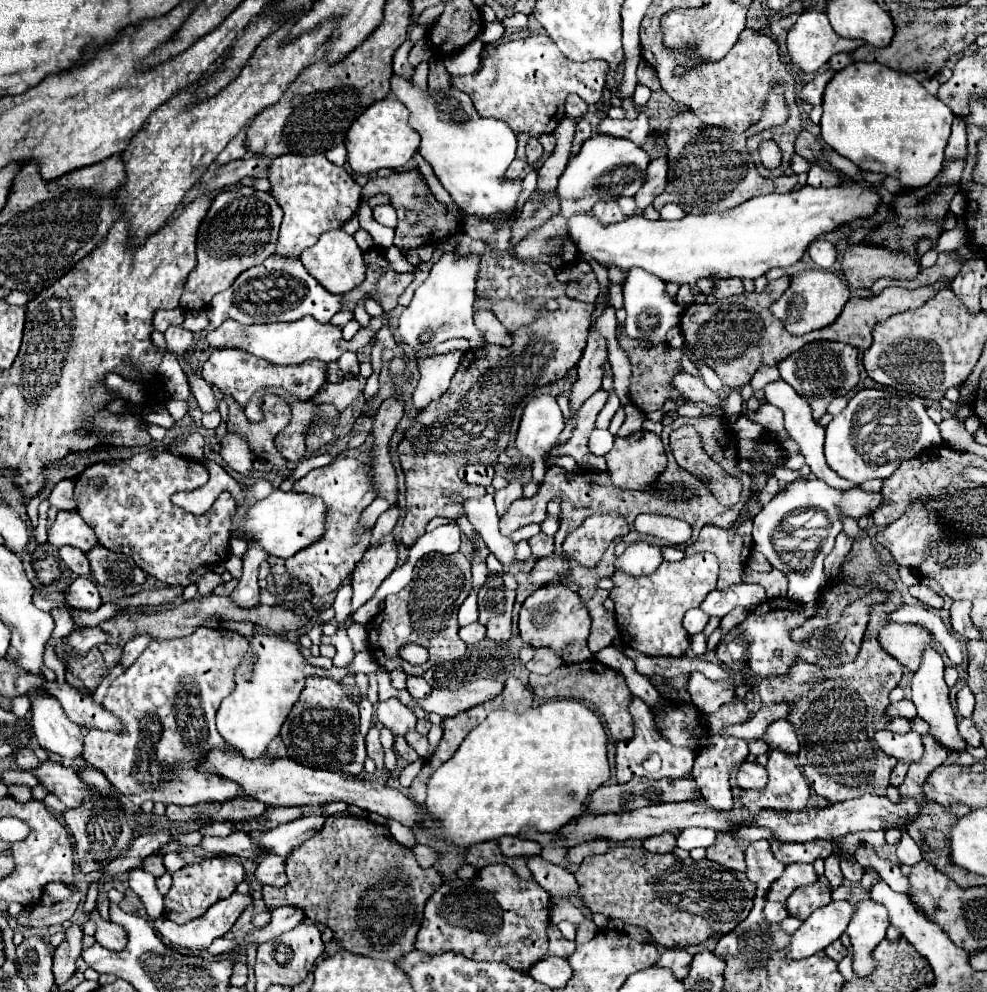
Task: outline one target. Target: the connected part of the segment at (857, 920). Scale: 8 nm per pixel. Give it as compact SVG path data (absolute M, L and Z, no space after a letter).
M859 900L855 904L853 918L847 926L847 934L853 944L853 970L857 976L871 974L875 962L871 950L885 938L889 920L885 908L873 900Z

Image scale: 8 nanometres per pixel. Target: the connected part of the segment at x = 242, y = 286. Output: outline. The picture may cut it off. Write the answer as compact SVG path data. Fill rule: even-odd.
M271 254L261 266L245 270L229 290L215 294L207 306L207 318L211 326L219 326L223 320L233 318L241 324L265 324L265 322L293 322L303 316L313 316L317 322L327 324L337 314L341 298L327 292L319 282L301 266L299 258Z

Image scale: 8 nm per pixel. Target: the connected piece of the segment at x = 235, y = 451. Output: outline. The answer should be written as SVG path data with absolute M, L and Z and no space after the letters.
M227 432L225 436L225 446L221 448L221 456L233 470L241 474L249 474L255 462L255 456L251 454L245 438L239 434L231 434L231 432Z

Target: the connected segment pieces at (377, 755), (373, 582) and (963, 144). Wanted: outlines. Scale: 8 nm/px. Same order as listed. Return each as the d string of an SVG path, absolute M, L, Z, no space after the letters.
M371 726L365 742L367 742L367 756L377 764L377 770L379 770L379 772L385 770L385 764L383 764L385 752L383 752L383 746L381 746L381 742L379 742L379 730L377 730L375 726Z
M393 536L383 538L379 546L369 548L363 554L351 578L351 586L353 586L351 612L355 612L357 608L361 608L373 598L381 582L393 572L395 564L397 564L397 550Z
M955 116L953 120L953 128L951 128L951 138L949 138L949 144L945 148L945 158L951 160L951 158L963 158L967 154L967 134L965 134L965 122L963 118Z

